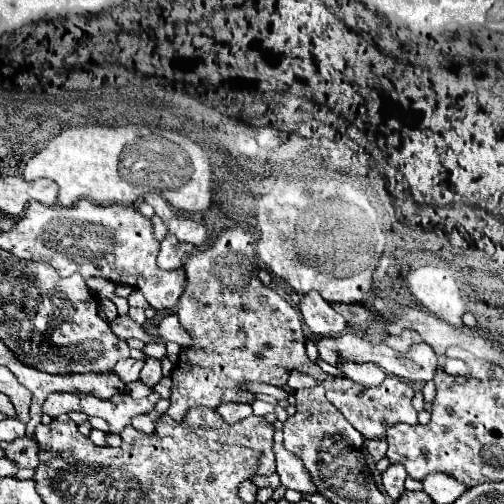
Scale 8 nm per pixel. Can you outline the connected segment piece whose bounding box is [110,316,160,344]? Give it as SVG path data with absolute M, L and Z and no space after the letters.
M118 316L118 318L114 318L110 322L110 328L112 328L112 332L116 332L116 336L120 336L124 340L128 340L128 338L140 338L146 344L160 342L158 336L152 336L152 334L144 332L144 328L138 322L134 322L130 316Z

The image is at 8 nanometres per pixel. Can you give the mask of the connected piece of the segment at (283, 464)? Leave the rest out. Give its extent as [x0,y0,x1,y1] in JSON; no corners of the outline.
[274,430,318,496]

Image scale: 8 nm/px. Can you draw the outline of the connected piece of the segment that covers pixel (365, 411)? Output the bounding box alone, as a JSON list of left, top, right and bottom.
[328,376,418,440]

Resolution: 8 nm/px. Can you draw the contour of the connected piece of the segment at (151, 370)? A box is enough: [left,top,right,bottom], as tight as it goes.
[140,356,162,388]

